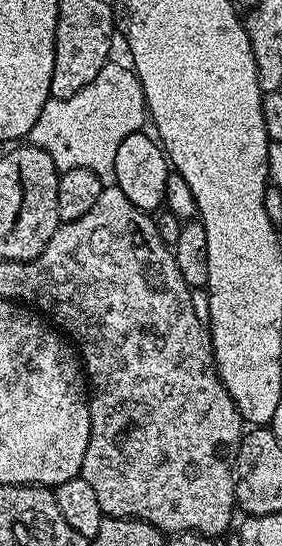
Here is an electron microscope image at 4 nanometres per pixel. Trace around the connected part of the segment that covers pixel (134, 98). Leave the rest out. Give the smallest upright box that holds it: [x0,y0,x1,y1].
[26,62,146,186]

